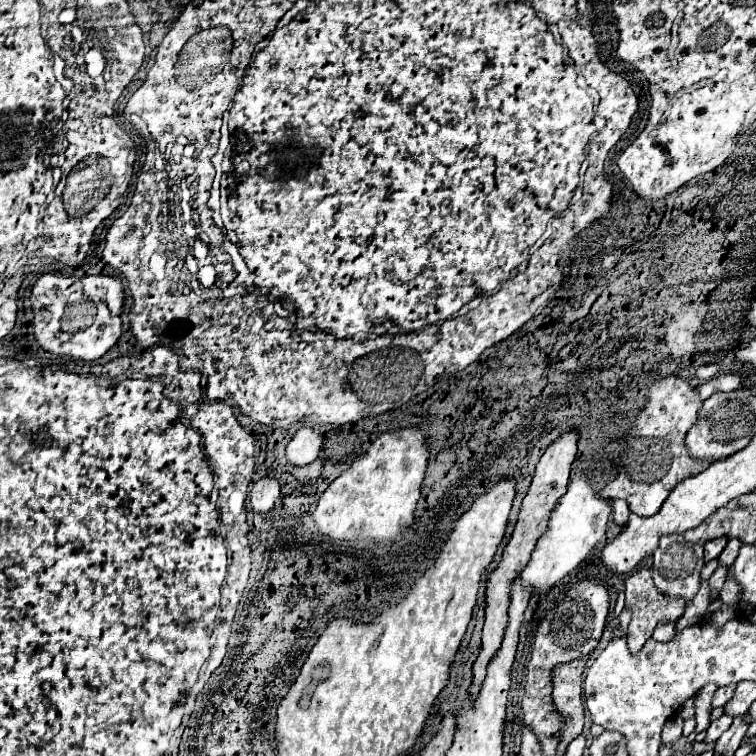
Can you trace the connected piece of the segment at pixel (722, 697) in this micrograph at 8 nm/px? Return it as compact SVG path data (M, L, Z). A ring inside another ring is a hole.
M728 685L728 687L720 687L720 689L716 689L714 699L712 699L712 707L722 707L722 705L726 705L726 703L732 699L734 689L736 689L736 685Z

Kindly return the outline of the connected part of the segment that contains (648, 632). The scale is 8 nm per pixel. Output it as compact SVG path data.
M648 567L636 569L626 581L626 607L632 611L632 621L628 627L628 647L632 653L638 653L642 645L652 637L654 627L660 621L678 621L686 609L682 597L666 597L652 581L652 571Z

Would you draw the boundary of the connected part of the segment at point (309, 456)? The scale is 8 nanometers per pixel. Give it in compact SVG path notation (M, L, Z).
M302 427L286 447L286 457L294 465L308 465L316 461L322 449L322 437L308 427Z

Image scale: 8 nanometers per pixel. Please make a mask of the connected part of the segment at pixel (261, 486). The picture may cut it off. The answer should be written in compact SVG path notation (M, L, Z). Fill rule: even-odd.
M262 477L262 479L258 479L250 489L252 511L254 513L268 513L274 507L280 493L281 486L274 478Z

